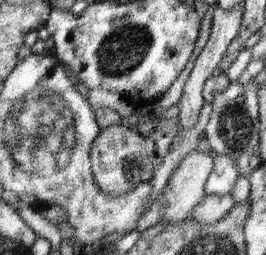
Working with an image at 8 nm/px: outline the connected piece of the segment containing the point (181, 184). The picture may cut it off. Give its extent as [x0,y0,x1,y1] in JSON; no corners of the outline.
[159,152,214,224]

